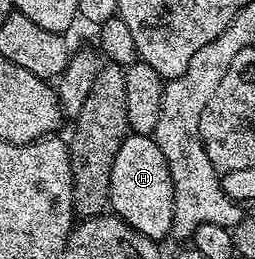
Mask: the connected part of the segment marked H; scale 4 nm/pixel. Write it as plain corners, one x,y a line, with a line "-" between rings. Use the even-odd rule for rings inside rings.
132,133
122,143
122,147
118,147
114,171
110,171
110,209
115,216
134,227
134,231
157,243
163,242
163,237
173,232
172,176
166,163
166,155
162,155
155,136

